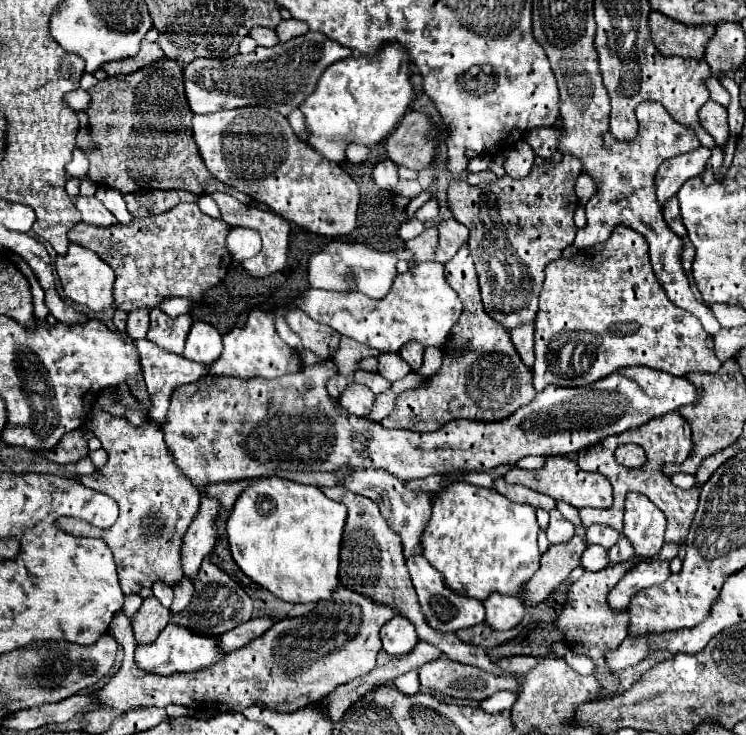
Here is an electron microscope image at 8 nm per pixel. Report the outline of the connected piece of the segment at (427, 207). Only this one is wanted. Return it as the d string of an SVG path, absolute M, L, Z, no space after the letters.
M431 199L431 201L427 201L427 203L415 213L415 217L417 217L419 221L431 221L437 213L439 213L439 203L437 203L437 199Z

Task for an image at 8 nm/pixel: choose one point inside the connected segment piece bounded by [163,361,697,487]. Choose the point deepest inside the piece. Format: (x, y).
(221, 428)

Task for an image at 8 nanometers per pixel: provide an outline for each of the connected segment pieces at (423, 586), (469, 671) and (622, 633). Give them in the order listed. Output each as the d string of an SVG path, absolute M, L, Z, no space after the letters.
M411 555L407 559L407 569L409 569L411 583L421 605L421 611L425 619L429 621L429 627L433 627L435 631L443 631L443 633L457 633L459 629L469 629L477 623L483 623L485 611L481 611L481 601L459 597L457 593L445 589L441 575L437 575L437 571L429 565L429 561L423 555Z
M439 657L435 661L425 663L423 667L419 667L419 683L421 689L437 699L475 699L475 701L483 701L489 695L497 693L497 691L511 691L517 693L521 689L521 681L517 675L507 675L507 673L489 673L483 671L479 667L473 665L463 665L459 661L451 661L449 657Z
M635 557L633 561L629 563L619 563L619 565L609 565L607 569L603 571L597 571L597 573L585 573L579 581L575 581L569 589L569 597L567 597L567 603L561 611L561 615L557 617L555 625L565 631L565 641L569 643L569 647L577 653L585 653L589 655L597 665L599 665L599 673L597 679L601 679L601 685L607 687L609 693L615 693L617 689L617 681L613 677L613 671L609 671L605 667L605 661L603 661L603 655L607 649L613 649L613 647L619 647L621 641L627 637L627 613L621 613L621 615L613 615L609 611L609 607L605 607L605 595L613 589L619 583L619 579L625 575L627 569L631 569L633 565L637 565L639 561L647 561L647 559L641 559L641 557Z

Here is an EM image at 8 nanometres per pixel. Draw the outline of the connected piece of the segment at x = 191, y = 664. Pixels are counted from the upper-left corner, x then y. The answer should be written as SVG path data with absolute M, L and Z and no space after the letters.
M167 625L153 643L135 647L135 665L143 671L159 673L159 675L189 673L189 671L197 671L201 667L207 667L209 663L213 663L213 659L221 659L221 655L223 653L219 651L215 639L199 637L181 625Z

